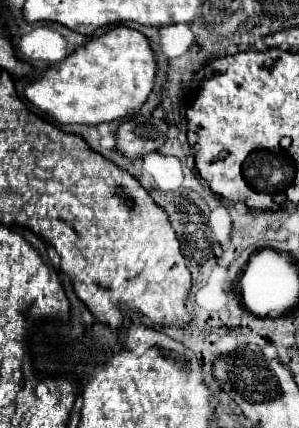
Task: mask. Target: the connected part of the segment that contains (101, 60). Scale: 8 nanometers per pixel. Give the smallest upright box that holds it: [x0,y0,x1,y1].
[25,25,155,125]

